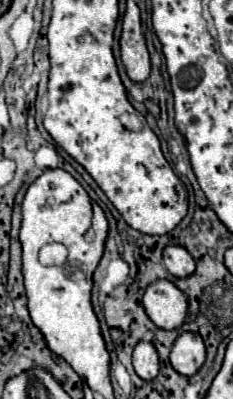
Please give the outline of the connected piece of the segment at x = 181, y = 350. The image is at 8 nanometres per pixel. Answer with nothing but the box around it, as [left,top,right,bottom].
[170,331,206,377]

